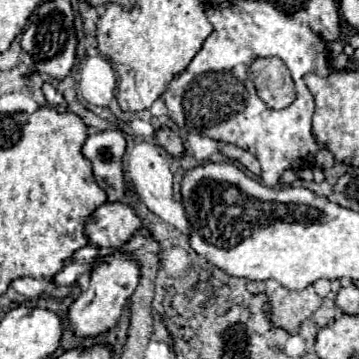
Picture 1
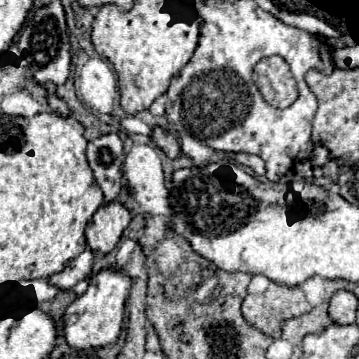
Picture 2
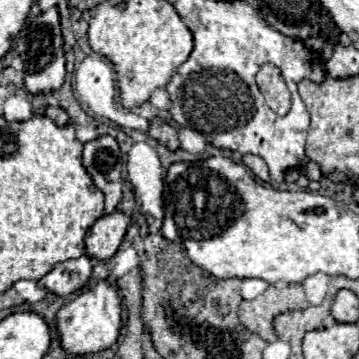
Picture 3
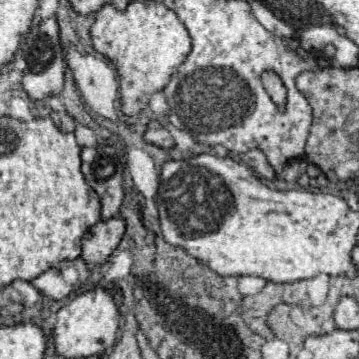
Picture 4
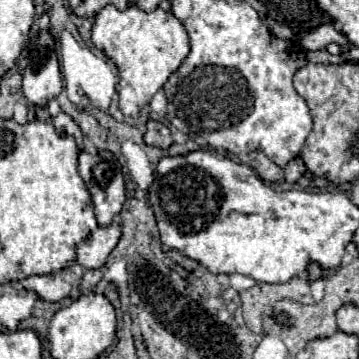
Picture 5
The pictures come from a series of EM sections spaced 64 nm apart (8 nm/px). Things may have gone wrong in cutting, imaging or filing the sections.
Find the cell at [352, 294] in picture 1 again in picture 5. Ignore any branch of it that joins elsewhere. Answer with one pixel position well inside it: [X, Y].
[354, 321]

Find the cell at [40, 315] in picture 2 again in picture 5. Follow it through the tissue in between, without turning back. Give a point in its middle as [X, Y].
[2, 357]

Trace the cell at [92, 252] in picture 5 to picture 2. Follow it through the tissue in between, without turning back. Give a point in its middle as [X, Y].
[108, 224]

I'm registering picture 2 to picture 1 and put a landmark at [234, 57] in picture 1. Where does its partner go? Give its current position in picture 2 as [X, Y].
[236, 56]

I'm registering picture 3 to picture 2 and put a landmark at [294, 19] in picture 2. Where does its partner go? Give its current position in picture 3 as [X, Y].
[288, 25]

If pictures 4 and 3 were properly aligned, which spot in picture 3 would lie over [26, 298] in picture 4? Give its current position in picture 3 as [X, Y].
[26, 297]

